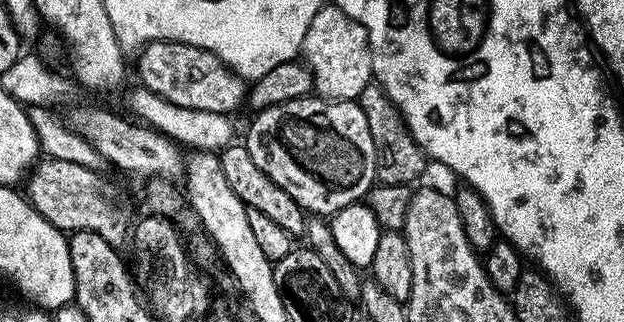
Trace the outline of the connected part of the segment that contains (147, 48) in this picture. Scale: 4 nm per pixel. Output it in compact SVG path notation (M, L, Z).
M149 41L139 50L138 56L136 69L140 72L139 84L178 107L232 115L239 105L245 104L244 78L224 65L218 55L202 47L188 45L184 41Z

